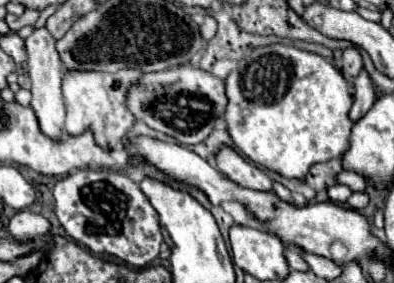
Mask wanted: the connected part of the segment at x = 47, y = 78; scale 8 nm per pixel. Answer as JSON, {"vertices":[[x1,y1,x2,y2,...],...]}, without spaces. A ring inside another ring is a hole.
{"vertices":[[37,28,33,30,33,34,25,40,25,48,27,48,27,72,31,76,31,108,37,114,37,122,41,132,51,138,51,140,61,140,65,130,63,130,63,122,65,122,65,106,63,106,63,96,61,96,61,76,63,76,63,68,59,64,59,54,55,52,55,40,51,40,51,34,47,32,47,28]]}

